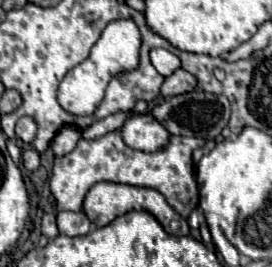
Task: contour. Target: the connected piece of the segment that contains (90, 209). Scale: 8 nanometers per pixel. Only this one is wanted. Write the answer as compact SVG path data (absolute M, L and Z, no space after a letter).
M99 182L95 184L87 198L85 198L85 204L83 204L83 210L85 214L89 216L89 220L101 228L101 226L107 226L111 224L117 216L123 216L131 210L147 210L149 214L153 214L161 226L165 226L165 230L169 230L169 234L177 234L177 236L189 236L189 224L187 220L183 220L169 204L167 200L163 198L161 192L153 190L153 188L137 188L137 186L127 186L127 184L113 184L113 182Z

